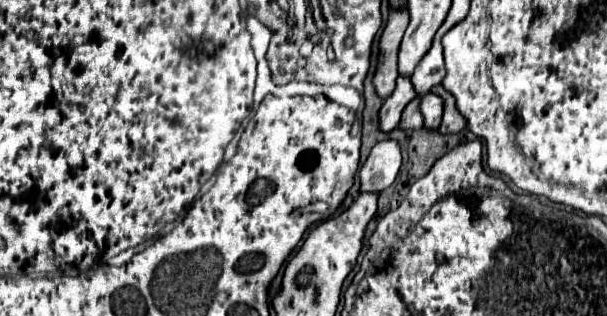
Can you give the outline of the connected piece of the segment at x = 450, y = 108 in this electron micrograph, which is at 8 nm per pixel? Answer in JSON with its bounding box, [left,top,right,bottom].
[432,85,466,133]

